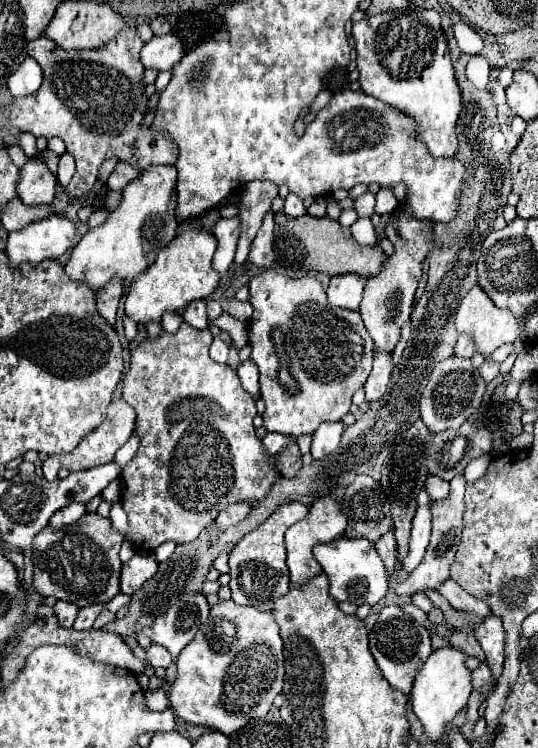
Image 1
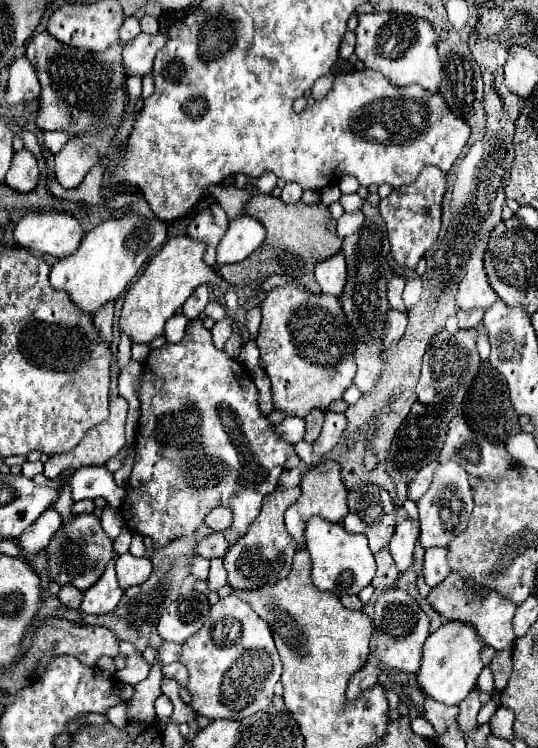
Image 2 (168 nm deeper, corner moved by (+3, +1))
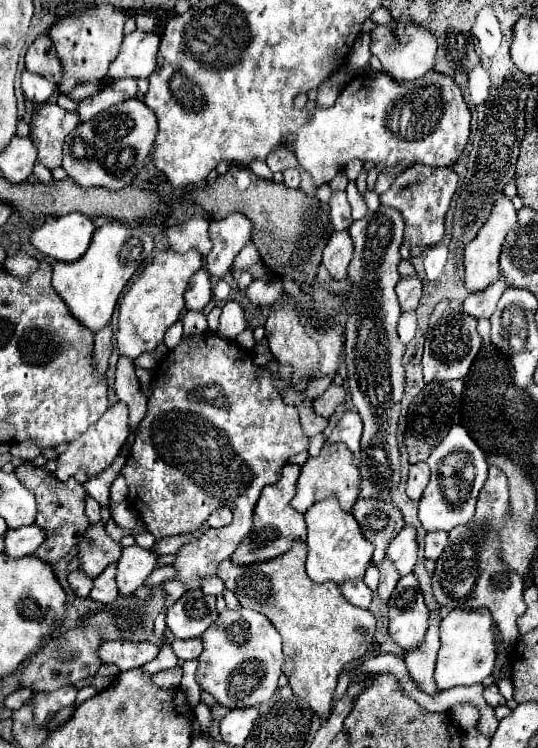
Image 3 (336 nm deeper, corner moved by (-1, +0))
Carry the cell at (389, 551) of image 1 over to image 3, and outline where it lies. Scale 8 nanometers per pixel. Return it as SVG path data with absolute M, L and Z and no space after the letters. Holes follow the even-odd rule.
M385 558L377 568L379 568L379 572L381 572L377 592L379 592L379 596L381 596L383 600L387 600L387 598L391 596L393 588L397 586L397 582L399 582L399 578L401 578L401 576L397 574L397 568L393 566L393 562L389 562L387 558Z

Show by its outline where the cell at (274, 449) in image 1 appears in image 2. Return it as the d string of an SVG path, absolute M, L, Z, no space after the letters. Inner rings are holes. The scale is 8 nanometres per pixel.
M287 417L283 423L277 425L277 433L281 433L281 437L287 439L289 443L299 443L305 433L305 419Z

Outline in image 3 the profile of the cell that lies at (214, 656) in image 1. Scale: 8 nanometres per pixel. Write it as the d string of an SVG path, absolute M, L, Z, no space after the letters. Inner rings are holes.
M243 606L235 610L227 608L201 636L201 642L203 652L197 658L197 684L201 690L207 690L217 704L237 710L245 706L259 706L273 696L283 666L281 636L263 614Z

